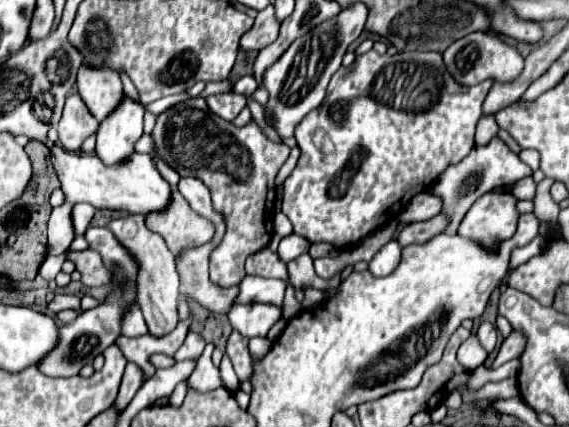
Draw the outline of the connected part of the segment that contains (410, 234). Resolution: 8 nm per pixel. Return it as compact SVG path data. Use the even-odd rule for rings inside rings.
M439 213L437 217L429 219L429 221L423 221L423 223L411 223L407 225L397 241L407 247L407 245L413 245L413 243L427 243L429 239L433 239L435 235L441 235L445 229L449 227L449 217L445 213Z

